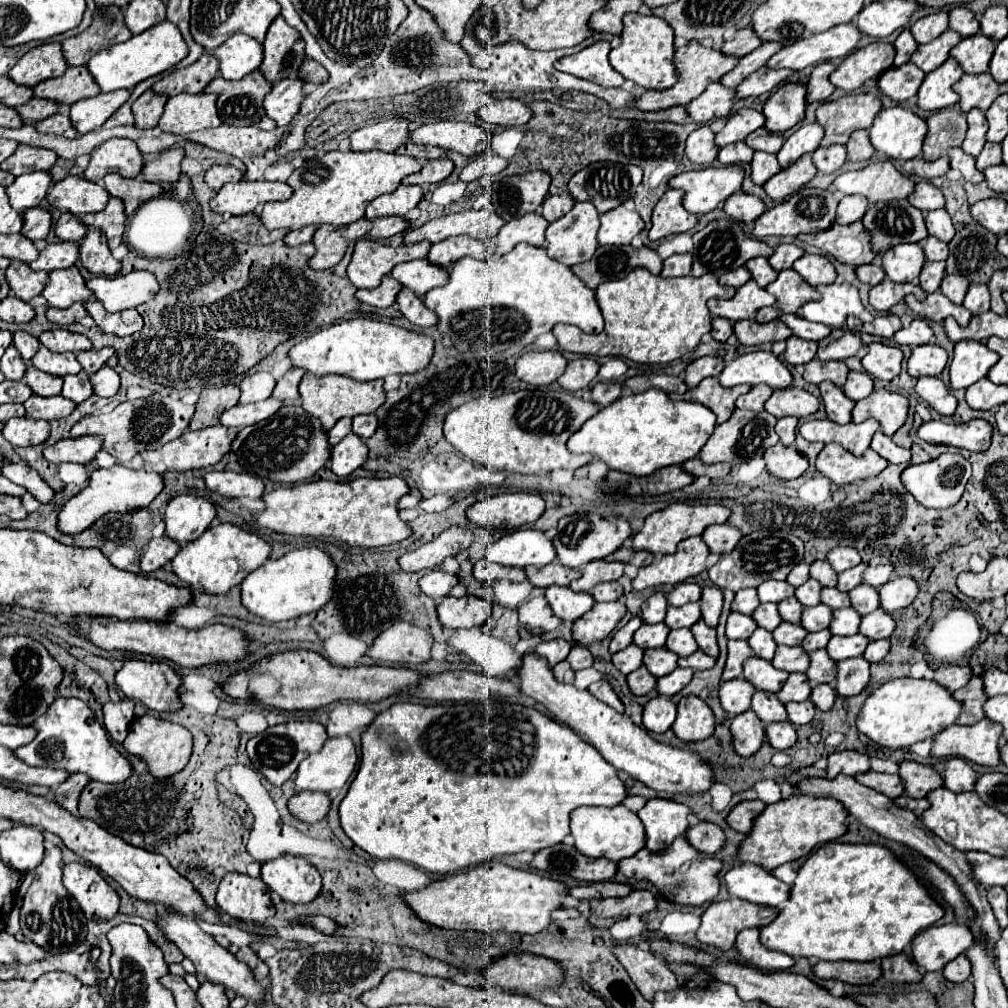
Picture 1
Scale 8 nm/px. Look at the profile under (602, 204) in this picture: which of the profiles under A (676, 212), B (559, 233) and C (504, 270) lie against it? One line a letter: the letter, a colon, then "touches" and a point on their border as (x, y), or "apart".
A: apart
B: touches (591, 203)
C: apart

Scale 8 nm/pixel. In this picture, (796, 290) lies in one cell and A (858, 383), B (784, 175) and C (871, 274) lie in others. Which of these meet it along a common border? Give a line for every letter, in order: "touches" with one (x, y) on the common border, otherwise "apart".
A: apart
B: apart
C: apart

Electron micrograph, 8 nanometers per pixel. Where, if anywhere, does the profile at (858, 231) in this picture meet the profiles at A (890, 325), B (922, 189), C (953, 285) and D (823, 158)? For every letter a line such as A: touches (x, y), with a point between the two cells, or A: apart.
A: apart
B: apart
C: apart
D: apart

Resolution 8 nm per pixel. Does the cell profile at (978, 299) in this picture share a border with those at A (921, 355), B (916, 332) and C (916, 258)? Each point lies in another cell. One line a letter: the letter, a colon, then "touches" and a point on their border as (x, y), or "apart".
A: apart
B: apart
C: apart

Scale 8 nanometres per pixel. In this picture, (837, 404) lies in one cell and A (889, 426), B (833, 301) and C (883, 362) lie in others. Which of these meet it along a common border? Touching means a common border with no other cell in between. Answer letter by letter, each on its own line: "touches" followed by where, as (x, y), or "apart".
A: touches (851, 411)
B: apart
C: apart

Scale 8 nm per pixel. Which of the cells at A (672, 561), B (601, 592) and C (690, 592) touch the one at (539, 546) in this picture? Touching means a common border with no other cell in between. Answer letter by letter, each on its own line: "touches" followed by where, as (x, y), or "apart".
A: apart
B: apart
C: apart

